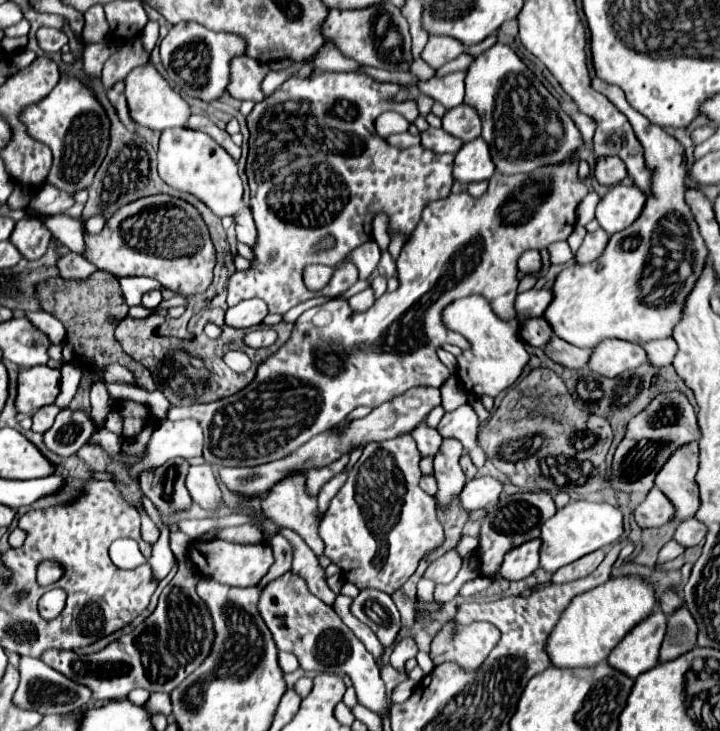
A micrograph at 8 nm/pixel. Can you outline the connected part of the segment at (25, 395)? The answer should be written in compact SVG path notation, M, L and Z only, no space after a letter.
M41 365L37 369L23 369L19 373L17 385L17 411L25 415L33 415L37 409L55 403L59 395L61 371Z

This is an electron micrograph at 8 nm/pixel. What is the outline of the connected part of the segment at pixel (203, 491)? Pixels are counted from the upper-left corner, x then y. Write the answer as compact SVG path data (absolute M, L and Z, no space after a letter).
M209 463L189 467L187 489L189 489L193 501L199 503L203 509L217 509L223 503L221 487L219 487Z

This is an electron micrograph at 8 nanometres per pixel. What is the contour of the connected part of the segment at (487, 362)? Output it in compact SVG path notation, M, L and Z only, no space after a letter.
M465 297L453 301L443 313L443 321L449 329L465 335L471 343L471 349L467 349L457 361L459 361L459 379L467 393L483 397L497 397L501 391L511 387L519 375L523 373L523 367L529 363L529 353L525 349L525 341L519 337L519 321L517 319L497 319L497 315L491 309L484 297Z

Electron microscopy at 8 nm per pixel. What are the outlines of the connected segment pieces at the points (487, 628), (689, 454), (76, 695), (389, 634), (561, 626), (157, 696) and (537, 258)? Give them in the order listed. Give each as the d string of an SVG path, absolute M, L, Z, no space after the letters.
M449 621L431 643L431 659L435 665L441 661L457 661L465 665L465 669L475 669L497 645L499 635L497 627L489 623L455 627L453 621Z
M685 445L685 449L679 449L659 471L655 485L673 499L673 505L677 509L675 519L687 519L693 517L693 513L699 509L699 493L695 483L695 473L699 465L699 445Z
M33 657L19 659L19 687L13 695L13 703L17 707L35 709L43 715L61 715L61 713L81 709L89 701L91 701L91 693L89 693L89 689L85 689L85 685L77 685L75 681L69 681L55 669L47 667L41 659L33 659Z
M377 589L359 591L359 595L351 603L351 615L361 619L361 623L365 623L367 627L371 627L385 647L393 645L401 629L399 611L393 599Z
M625 575L619 579L609 579L607 583L593 587L581 595L577 595L553 633L547 641L547 653L551 663L557 667L585 667L597 665L609 657L613 647L647 615L657 607L653 585L639 575Z
M151 693L151 697L149 697L149 701L145 703L145 707L149 709L149 713L159 711L159 713L169 715L169 713L172 712L172 704L171 701L169 701L169 695L167 695L167 693Z
M529 249L519 257L519 271L523 271L525 275L535 275L541 269L543 269L543 261L537 249Z

